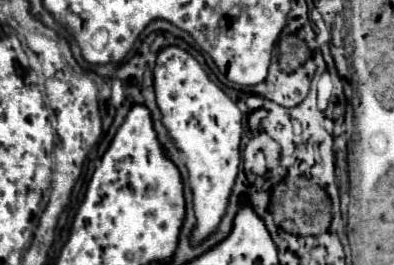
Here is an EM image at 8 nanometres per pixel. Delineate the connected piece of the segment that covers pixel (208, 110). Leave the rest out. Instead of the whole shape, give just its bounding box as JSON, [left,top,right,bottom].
[153,46,243,246]

